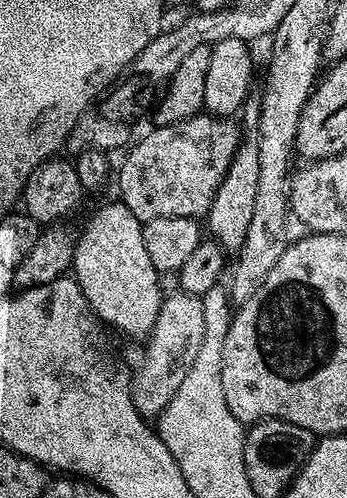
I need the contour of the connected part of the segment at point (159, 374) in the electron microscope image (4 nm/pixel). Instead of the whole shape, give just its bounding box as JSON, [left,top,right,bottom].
[130,290,204,418]

